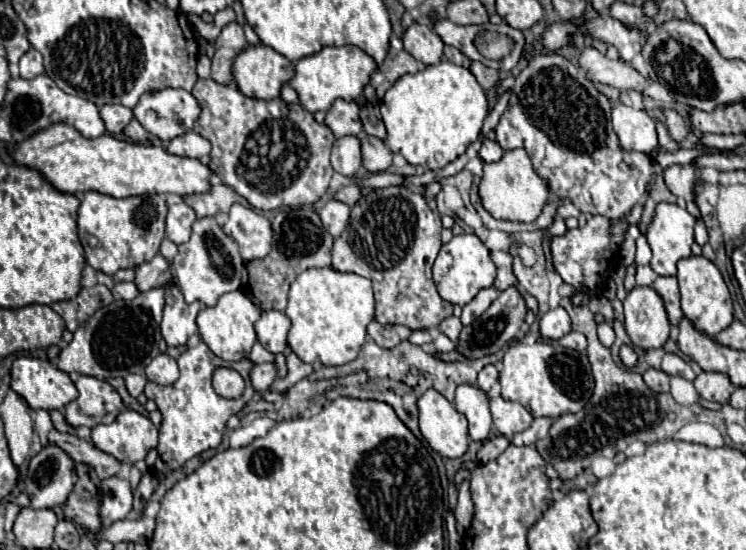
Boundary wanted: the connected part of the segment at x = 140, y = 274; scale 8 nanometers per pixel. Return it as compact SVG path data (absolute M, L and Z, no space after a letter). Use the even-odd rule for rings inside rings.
M159 253L151 261L137 267L135 285L137 285L139 291L149 291L149 289L155 289L155 287L163 287L163 285L169 285L171 281L173 281L171 265Z

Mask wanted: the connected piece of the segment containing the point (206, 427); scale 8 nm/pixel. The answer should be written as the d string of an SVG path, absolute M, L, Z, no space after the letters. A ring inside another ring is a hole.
M201 341L195 347L187 347L181 355L179 355L179 369L181 375L179 379L169 385L155 385L155 383L147 383L145 385L145 395L147 399L153 399L163 415L163 423L159 429L159 457L161 461L169 467L169 469L179 469L183 467L191 457L207 451L207 449L215 449L221 445L223 439L223 431L227 425L227 419L235 413L239 413L253 397L253 387L249 381L249 373L253 369L253 361L251 359L241 359L237 363L227 363L227 367L239 371L247 383L243 397L239 399L223 399L219 397L213 387L211 387L211 375L215 371L215 367L221 367L221 359L211 353L211 349Z

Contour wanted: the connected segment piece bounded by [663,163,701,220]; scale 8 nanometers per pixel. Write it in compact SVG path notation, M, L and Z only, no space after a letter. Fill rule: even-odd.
M671 165L663 171L665 183L673 194L679 195L685 199L689 213L695 217L696 220L700 219L700 212L697 211L695 205L695 195L691 193L695 185L701 183L701 179L697 177L697 165Z

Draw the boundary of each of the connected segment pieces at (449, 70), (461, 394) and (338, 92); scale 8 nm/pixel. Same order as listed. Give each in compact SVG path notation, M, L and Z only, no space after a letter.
M441 61L415 75L399 77L381 101L387 147L403 155L411 165L421 165L431 171L443 169L477 141L487 113L489 103L483 87L469 69L451 61Z
M459 385L455 393L455 407L469 421L469 435L473 441L485 441L491 429L489 397L477 385Z
M355 45L325 47L319 53L303 57L295 63L295 77L289 81L289 85L299 93L301 105L309 113L327 111L335 99L359 101L363 97L363 89L377 69L377 63Z

